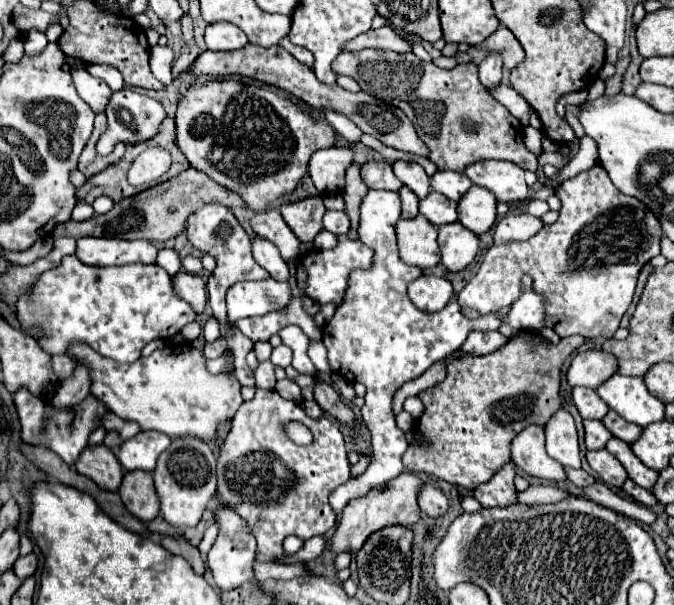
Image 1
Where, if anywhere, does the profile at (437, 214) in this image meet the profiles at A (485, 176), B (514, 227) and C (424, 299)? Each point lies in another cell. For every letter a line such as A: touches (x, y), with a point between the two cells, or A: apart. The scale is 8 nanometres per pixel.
A: apart
B: apart
C: apart

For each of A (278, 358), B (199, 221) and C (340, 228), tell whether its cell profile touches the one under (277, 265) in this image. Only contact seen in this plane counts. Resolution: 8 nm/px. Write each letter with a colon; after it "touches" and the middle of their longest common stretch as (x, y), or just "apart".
A: apart
B: touches (257, 262)
C: apart

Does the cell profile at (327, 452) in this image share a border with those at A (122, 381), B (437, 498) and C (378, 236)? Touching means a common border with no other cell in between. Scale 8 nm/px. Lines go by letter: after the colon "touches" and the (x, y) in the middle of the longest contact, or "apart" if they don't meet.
A: touches (236, 411)
B: apart
C: touches (331, 494)

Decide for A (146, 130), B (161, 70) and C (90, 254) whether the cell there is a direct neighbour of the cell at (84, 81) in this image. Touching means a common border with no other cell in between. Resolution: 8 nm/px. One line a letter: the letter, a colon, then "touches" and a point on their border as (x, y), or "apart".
A: touches (109, 101)
B: apart
C: apart

